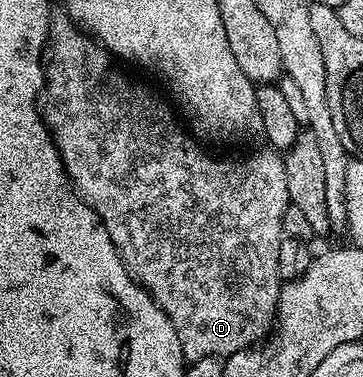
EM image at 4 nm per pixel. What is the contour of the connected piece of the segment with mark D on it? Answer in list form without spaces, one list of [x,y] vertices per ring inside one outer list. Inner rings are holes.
[[[63,22],[57,27],[55,24],[51,28],[50,42],[46,47],[50,62],[47,64],[44,76],[42,114],[44,124],[48,126],[48,132],[52,134],[60,159],[64,163],[64,172],[72,180],[76,194],[96,211],[96,216],[106,225],[114,245],[120,251],[120,260],[128,266],[132,278],[152,296],[153,301],[163,309],[168,320],[174,325],[174,333],[178,333],[178,341],[182,345],[185,360],[191,361],[211,355],[227,357],[239,351],[247,351],[261,341],[267,340],[273,334],[276,326],[276,310],[282,286],[278,269],[278,249],[280,240],[285,238],[282,217],[290,206],[286,189],[284,155],[275,149],[263,149],[264,151],[252,151],[249,155],[242,156],[241,159],[211,159],[200,148],[203,146],[185,128],[184,132],[176,124],[177,112],[170,106],[167,98],[159,99],[150,88],[143,87],[142,84],[135,83],[132,79],[127,79],[118,68],[112,67],[113,56],[105,51],[95,39],[89,37],[81,28],[71,22]]]

